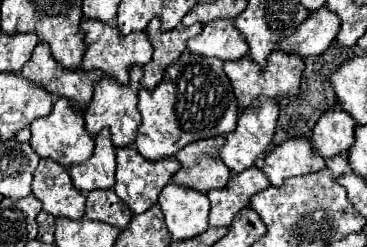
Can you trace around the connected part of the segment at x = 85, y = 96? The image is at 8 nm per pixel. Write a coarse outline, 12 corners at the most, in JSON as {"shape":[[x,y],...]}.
{"shape":[[38,42],[22,76],[64,96],[76,108],[92,100],[100,70],[58,66],[46,42]]}

